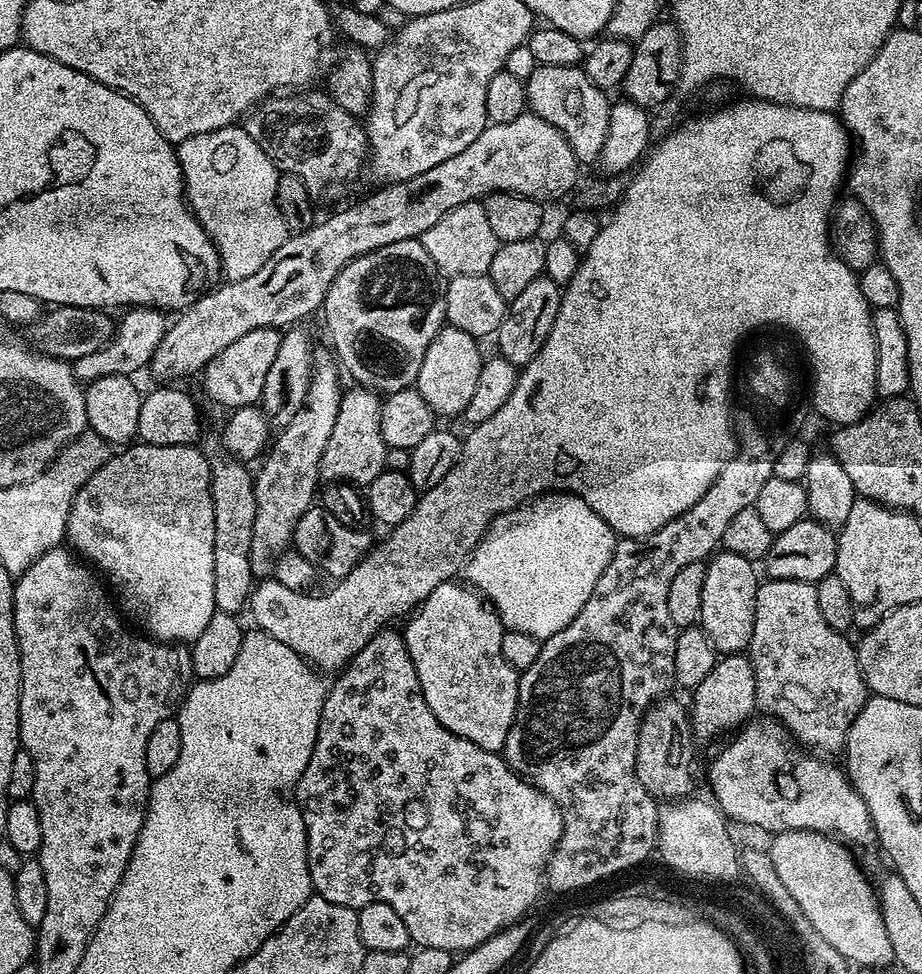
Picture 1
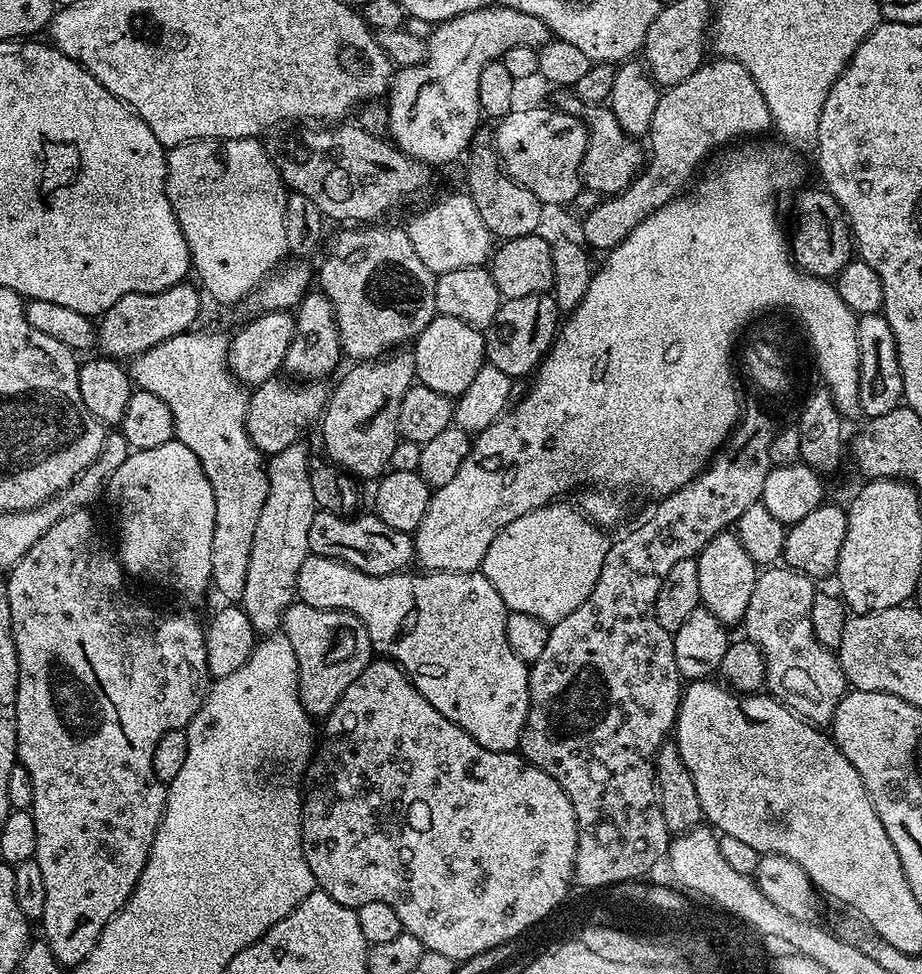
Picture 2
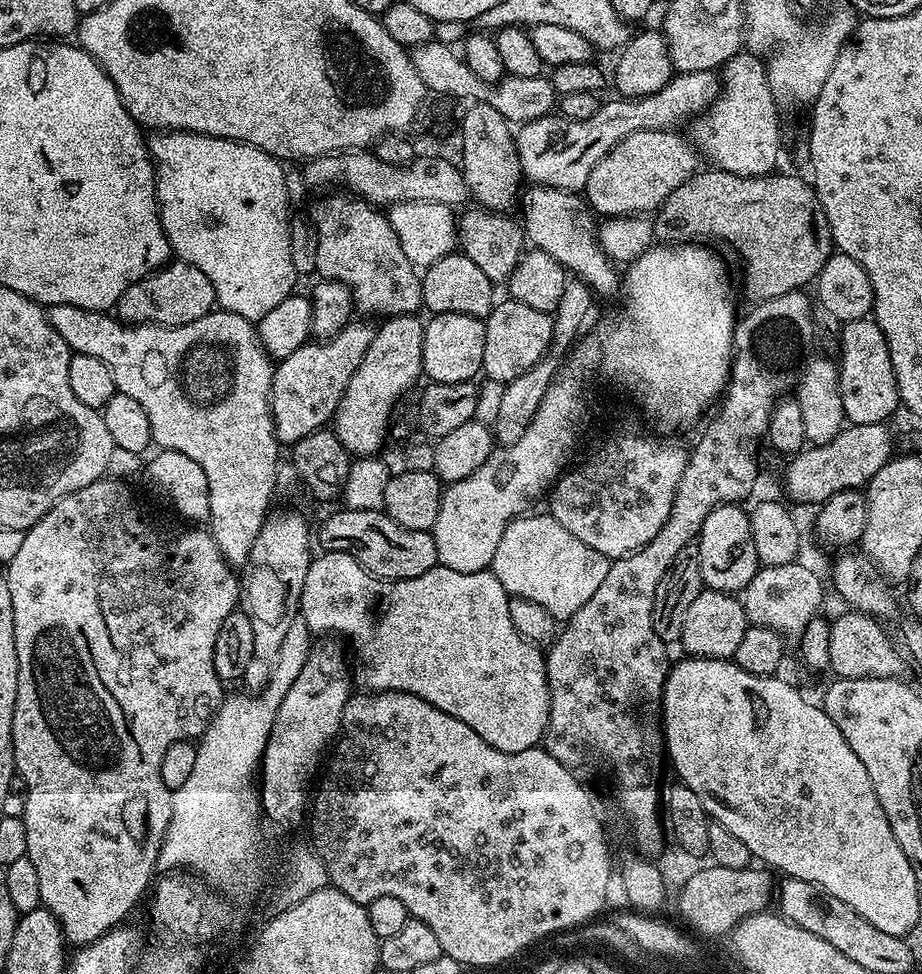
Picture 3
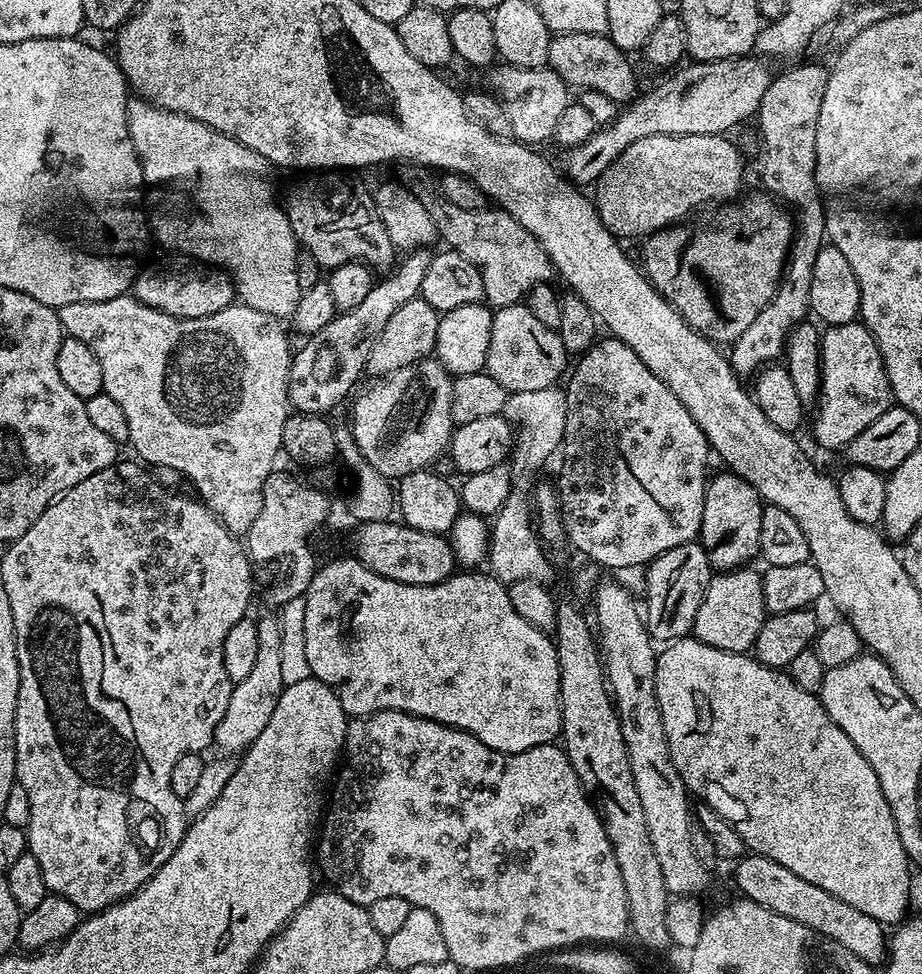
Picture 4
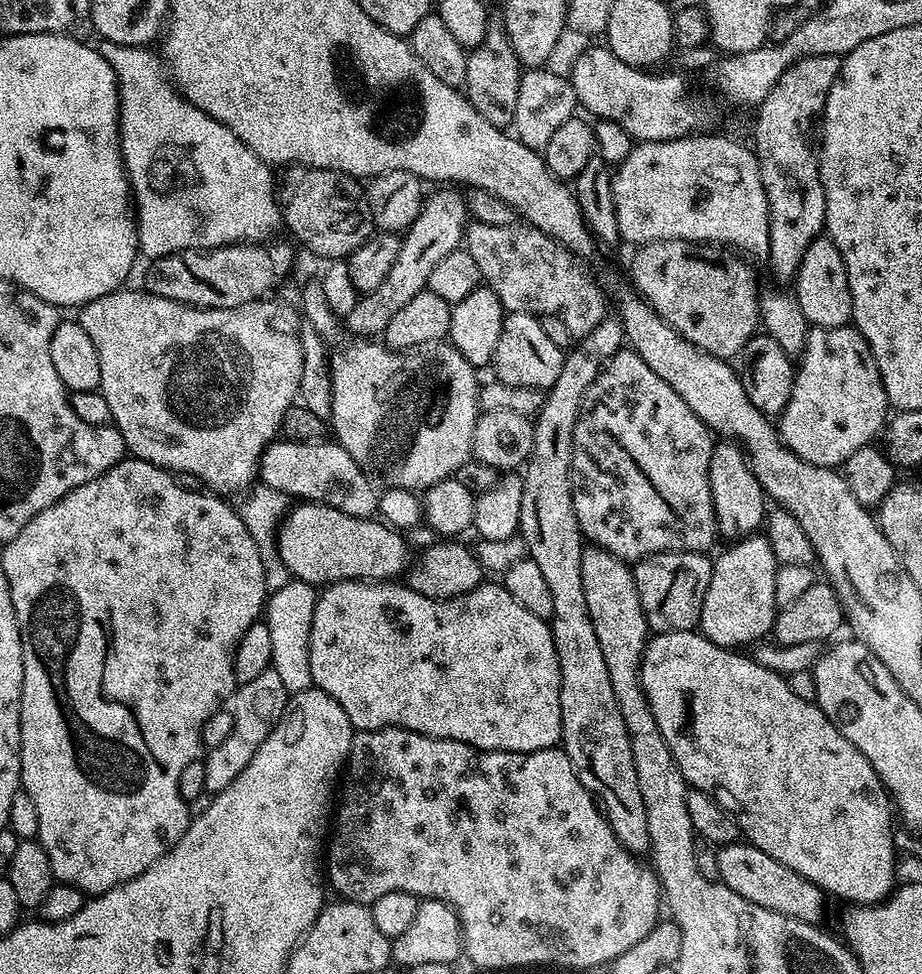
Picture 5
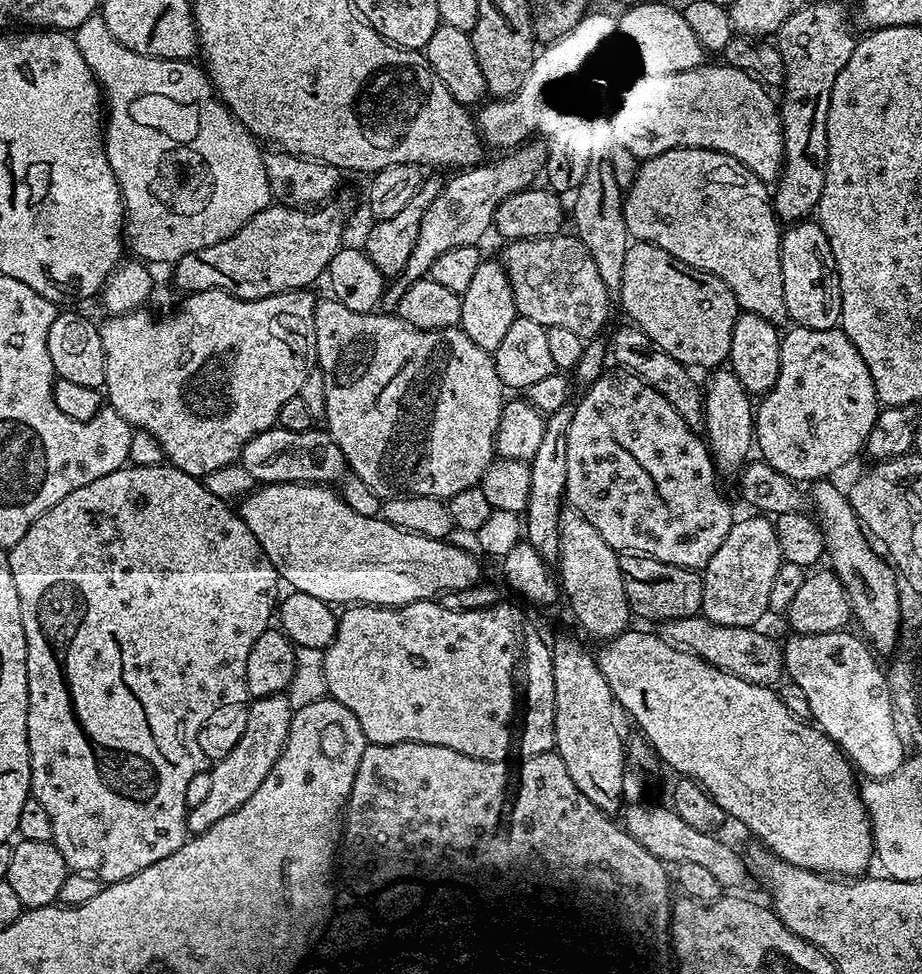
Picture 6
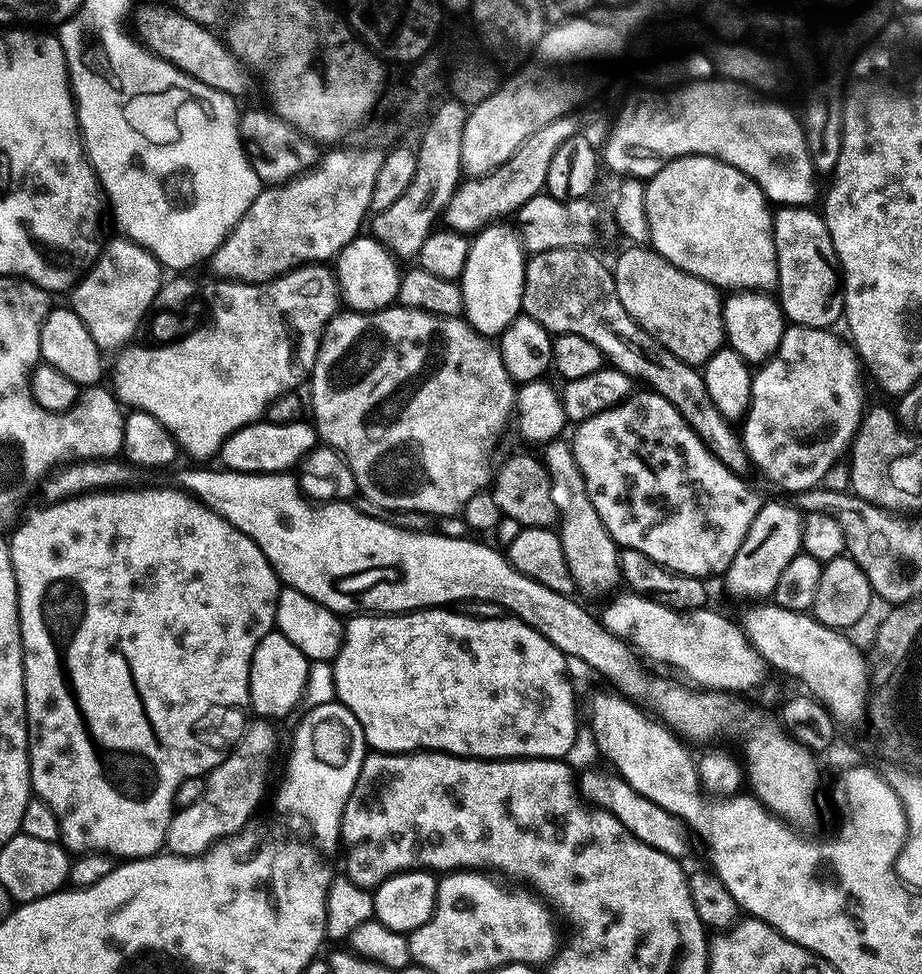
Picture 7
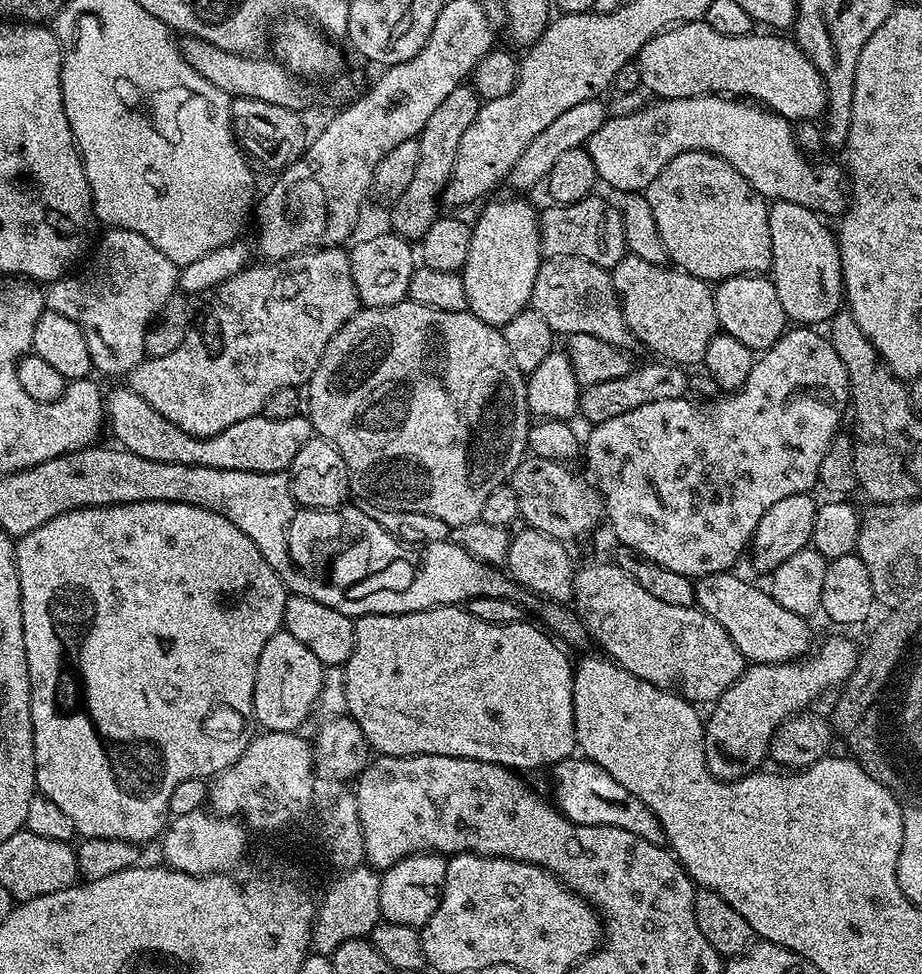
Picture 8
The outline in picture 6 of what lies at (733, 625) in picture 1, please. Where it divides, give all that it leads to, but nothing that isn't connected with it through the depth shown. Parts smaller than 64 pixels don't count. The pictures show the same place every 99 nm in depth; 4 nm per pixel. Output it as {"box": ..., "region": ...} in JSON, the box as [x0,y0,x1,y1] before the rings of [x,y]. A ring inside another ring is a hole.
{"box":[703,370,756,477],"region":[[[716,370],[711,373],[708,380],[708,388],[703,389],[704,393],[704,426],[703,431],[708,432],[708,444],[712,454],[712,463],[716,466],[716,471],[721,477],[739,477],[744,471],[745,464],[749,463],[754,452],[754,437],[756,434],[756,417],[754,415],[754,400],[748,391],[738,382],[738,378],[731,370]]]}

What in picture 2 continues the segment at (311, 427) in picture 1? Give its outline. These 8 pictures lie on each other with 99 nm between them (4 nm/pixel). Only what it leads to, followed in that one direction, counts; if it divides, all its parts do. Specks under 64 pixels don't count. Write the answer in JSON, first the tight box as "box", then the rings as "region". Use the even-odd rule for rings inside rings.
{"box":[242,442,317,634],"region":[[[297,442],[286,446],[277,456],[267,461],[268,465],[268,493],[266,506],[262,506],[262,514],[258,514],[258,526],[254,526],[254,542],[250,546],[250,566],[246,570],[246,590],[242,607],[250,618],[254,630],[258,634],[272,634],[281,627],[284,611],[294,603],[296,596],[296,579],[302,562],[310,555],[310,522],[314,522],[317,514],[314,502],[314,490],[310,490],[310,459],[308,448],[304,442]]]}

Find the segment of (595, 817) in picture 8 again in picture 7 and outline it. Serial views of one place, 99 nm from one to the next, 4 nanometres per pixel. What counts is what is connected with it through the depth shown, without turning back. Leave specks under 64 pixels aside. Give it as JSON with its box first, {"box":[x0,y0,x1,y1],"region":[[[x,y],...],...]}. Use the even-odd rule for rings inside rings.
{"box":[578,771,693,858],"region":[[[581,771],[578,776],[580,795],[595,807],[605,808],[607,812],[614,814],[614,818],[618,818],[618,822],[622,822],[622,826],[626,826],[626,830],[630,830],[634,838],[646,842],[646,846],[654,846],[654,850],[662,850],[662,854],[684,858],[693,840],[688,825],[674,814],[662,810],[662,806],[650,802],[650,798],[635,792],[618,774],[608,772]]]}

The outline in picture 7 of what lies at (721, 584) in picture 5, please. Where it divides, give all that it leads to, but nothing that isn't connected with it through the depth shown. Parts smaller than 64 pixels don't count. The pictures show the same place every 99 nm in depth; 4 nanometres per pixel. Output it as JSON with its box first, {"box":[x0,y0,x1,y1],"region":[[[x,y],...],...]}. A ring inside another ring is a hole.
{"box":[722,503,802,602],"region":[[[761,503],[757,507],[754,522],[750,522],[750,530],[746,530],[746,538],[742,538],[738,554],[734,554],[734,562],[730,562],[727,572],[722,576],[730,595],[737,596],[740,600],[752,600],[748,602],[760,602],[771,597],[774,586],[778,586],[778,578],[782,570],[786,570],[790,558],[801,555],[802,513],[799,508],[788,504]]]}

